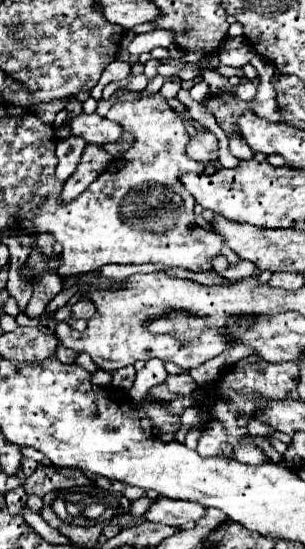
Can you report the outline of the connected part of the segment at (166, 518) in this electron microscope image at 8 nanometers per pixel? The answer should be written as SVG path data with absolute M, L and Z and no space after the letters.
M156 497L144 513L144 519L170 527L182 527L188 521L198 521L204 511L206 509L202 509L202 505L194 505L190 501L170 501L166 497Z

